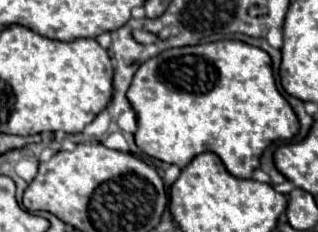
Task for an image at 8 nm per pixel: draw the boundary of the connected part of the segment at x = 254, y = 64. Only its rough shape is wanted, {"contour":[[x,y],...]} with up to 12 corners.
{"contour":[[239,40],[163,50],[127,100],[135,144],[251,178],[299,120],[269,54]]}

